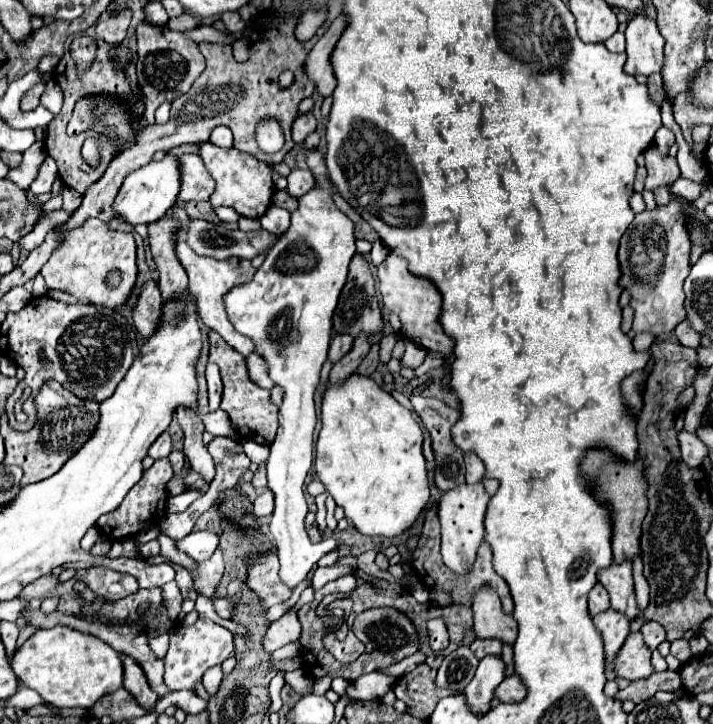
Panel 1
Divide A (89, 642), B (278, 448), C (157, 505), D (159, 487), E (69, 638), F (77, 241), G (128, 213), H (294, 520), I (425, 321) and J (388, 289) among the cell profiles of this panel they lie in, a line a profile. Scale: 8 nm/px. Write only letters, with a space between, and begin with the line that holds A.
A E
B H
C D
F
G
I J

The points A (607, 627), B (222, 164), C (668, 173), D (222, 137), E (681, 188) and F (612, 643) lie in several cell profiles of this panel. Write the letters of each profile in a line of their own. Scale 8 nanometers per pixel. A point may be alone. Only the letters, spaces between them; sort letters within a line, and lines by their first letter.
A F
B
C
D
E

